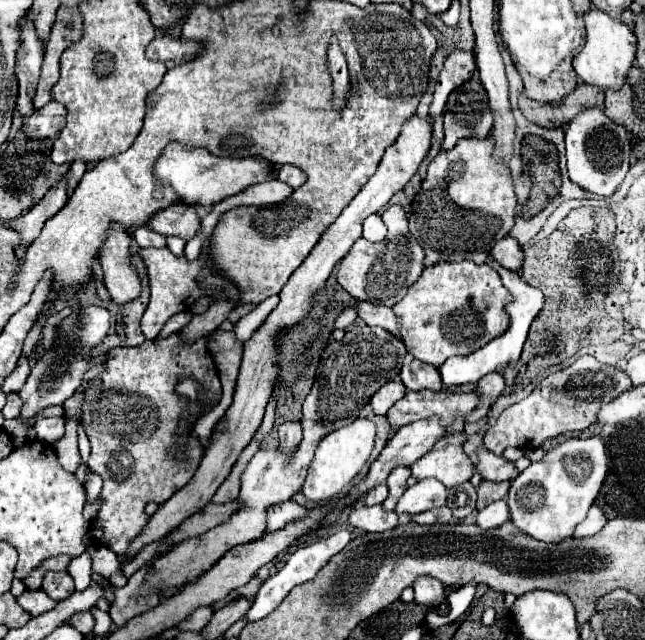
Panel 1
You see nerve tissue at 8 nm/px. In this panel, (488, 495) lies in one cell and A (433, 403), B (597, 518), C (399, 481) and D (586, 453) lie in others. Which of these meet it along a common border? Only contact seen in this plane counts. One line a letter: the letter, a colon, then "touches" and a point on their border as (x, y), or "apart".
A: apart
B: apart
C: apart
D: touches (508, 489)

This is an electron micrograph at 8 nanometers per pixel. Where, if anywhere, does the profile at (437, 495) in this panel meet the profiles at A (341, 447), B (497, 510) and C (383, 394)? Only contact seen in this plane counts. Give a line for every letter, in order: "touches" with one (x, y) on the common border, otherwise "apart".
A: apart
B: apart
C: apart

